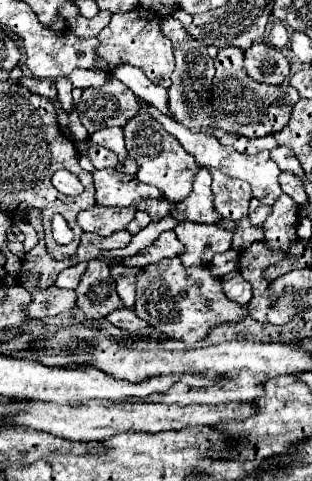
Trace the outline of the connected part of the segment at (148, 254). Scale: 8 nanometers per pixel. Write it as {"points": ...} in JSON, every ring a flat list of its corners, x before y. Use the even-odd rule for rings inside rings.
{"points":[[164,231,150,247,146,247,144,251,140,251,138,255,126,257,126,259,106,259,100,255,100,259,114,263,114,261,122,261,124,265,134,265,134,267,146,267,150,263,158,263,160,259,170,259,170,257,178,257,184,253,184,245,178,241,174,231]]}

